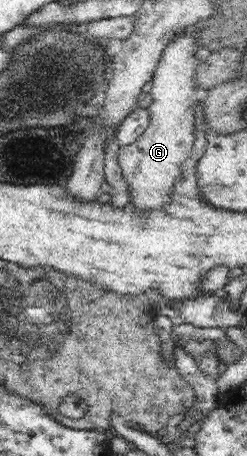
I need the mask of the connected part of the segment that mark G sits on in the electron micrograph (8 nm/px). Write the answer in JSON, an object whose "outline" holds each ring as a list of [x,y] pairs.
{"outline":[[[183,33],[168,45],[153,76],[150,93],[153,103],[151,124],[147,130],[129,147],[121,146],[118,161],[123,176],[129,184],[132,202],[142,209],[160,207],[168,201],[168,191],[179,179],[182,162],[192,151],[194,141],[194,116],[197,106],[197,85],[194,75],[197,65],[193,52],[196,42],[188,33]]]}

